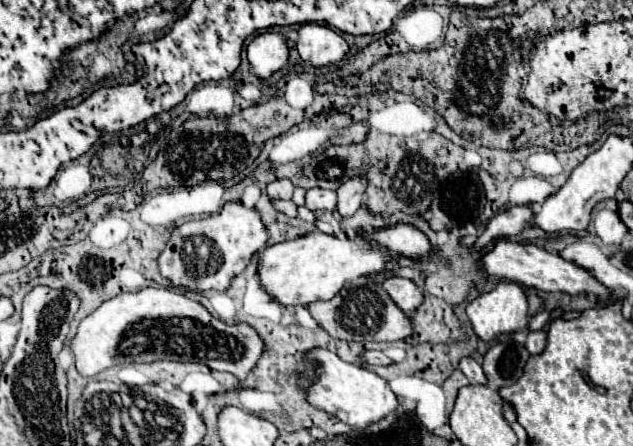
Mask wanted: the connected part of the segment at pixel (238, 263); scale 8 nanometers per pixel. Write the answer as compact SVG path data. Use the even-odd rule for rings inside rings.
M225 203L221 213L207 219L189 221L179 225L159 255L159 269L165 279L175 287L185 287L189 291L225 291L233 277L237 277L251 257L263 249L267 243L267 229L261 223L261 217L255 209L247 209L241 203Z

